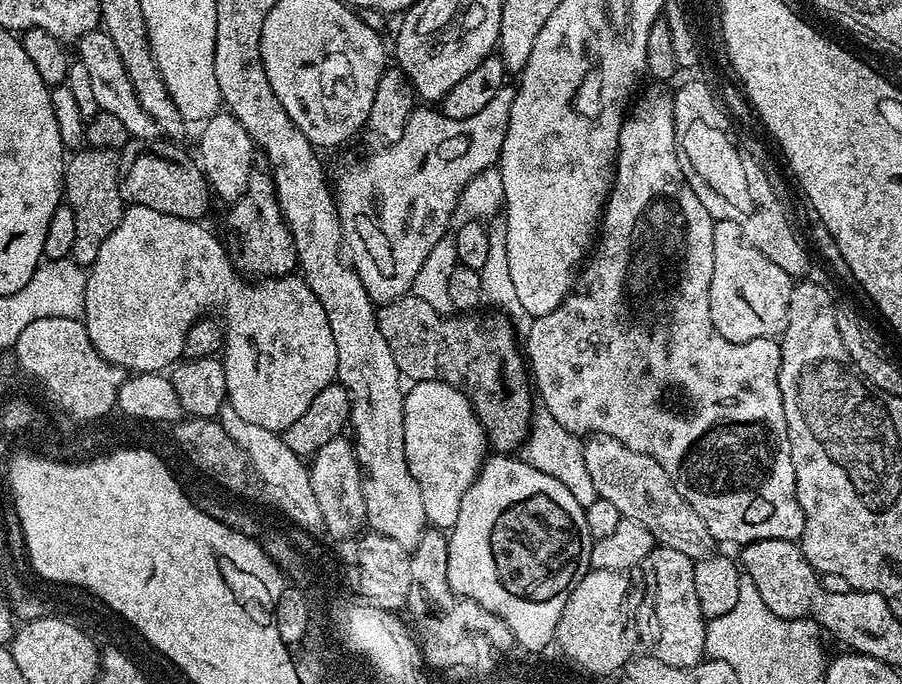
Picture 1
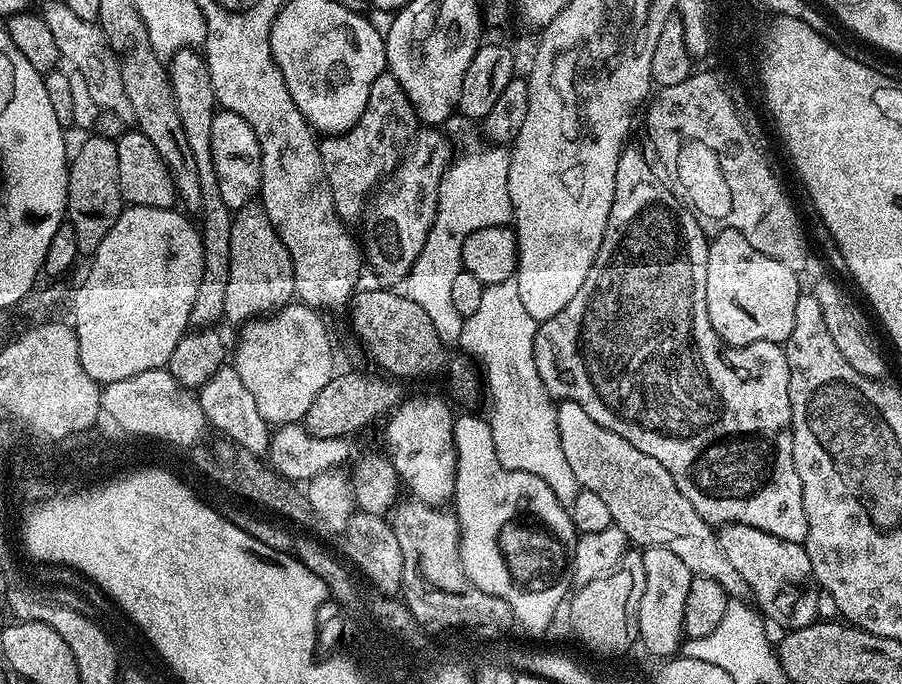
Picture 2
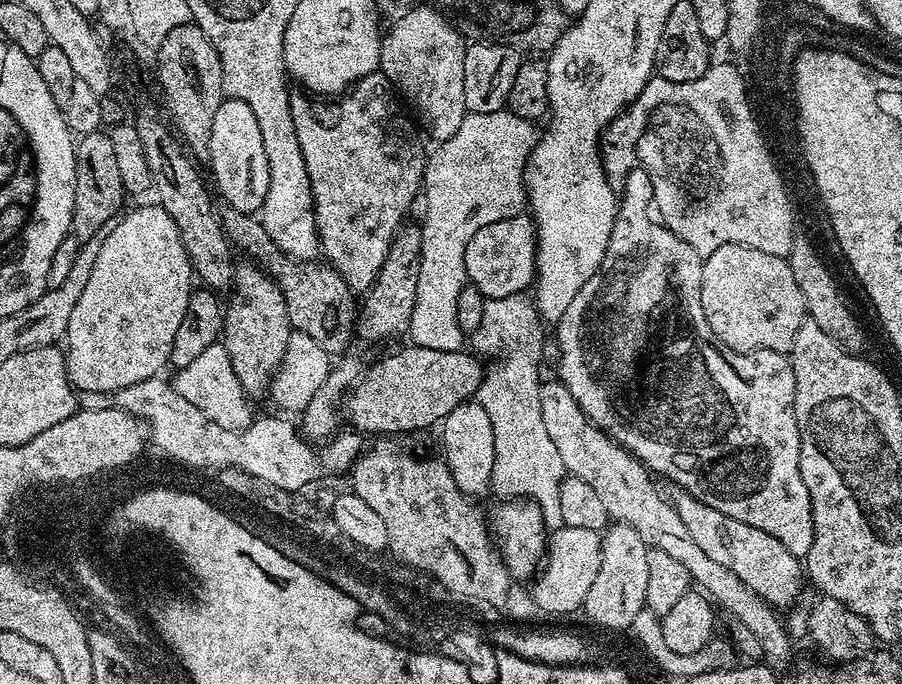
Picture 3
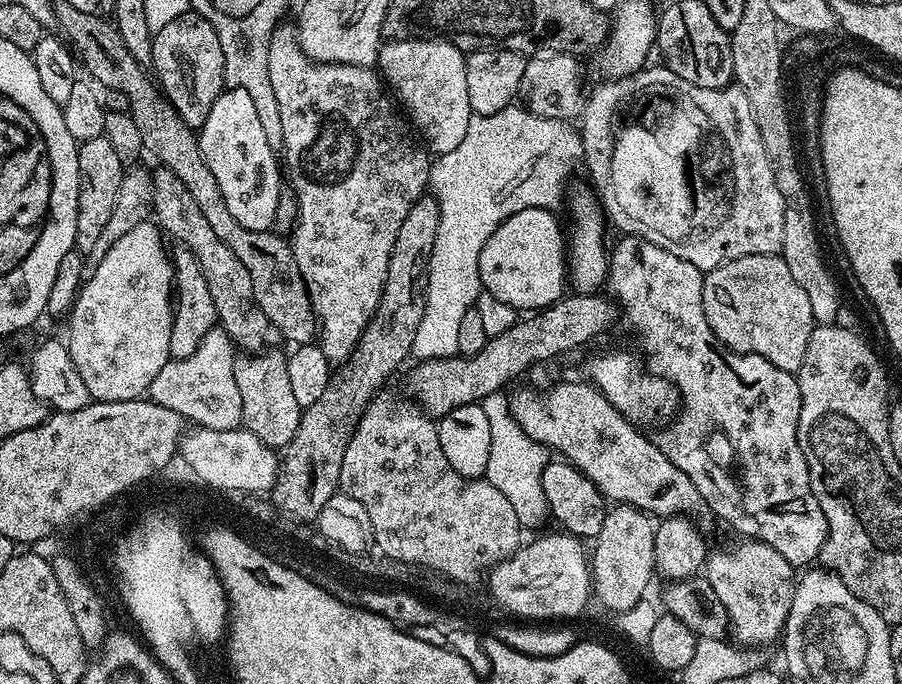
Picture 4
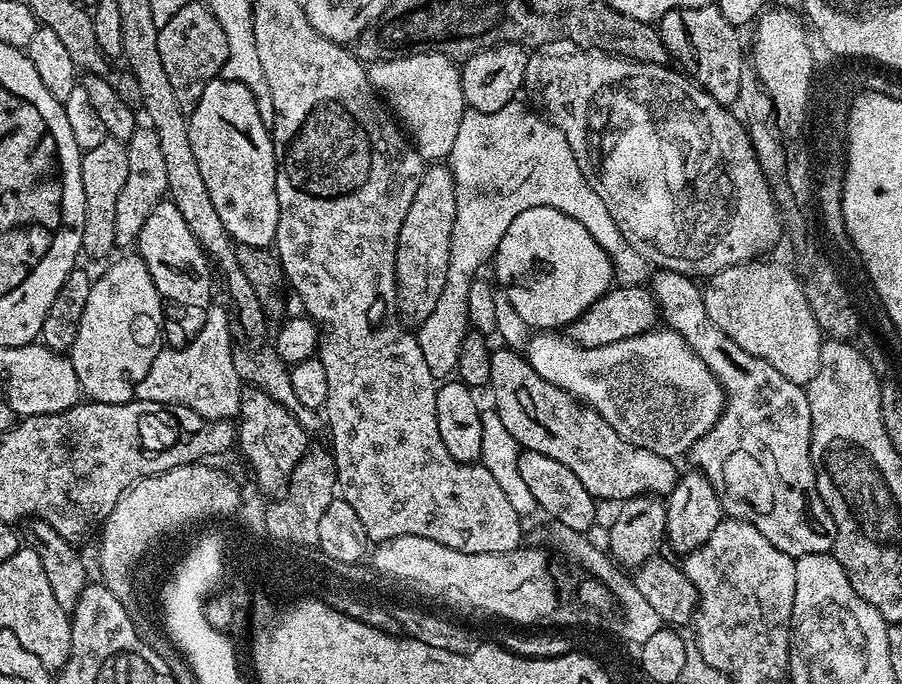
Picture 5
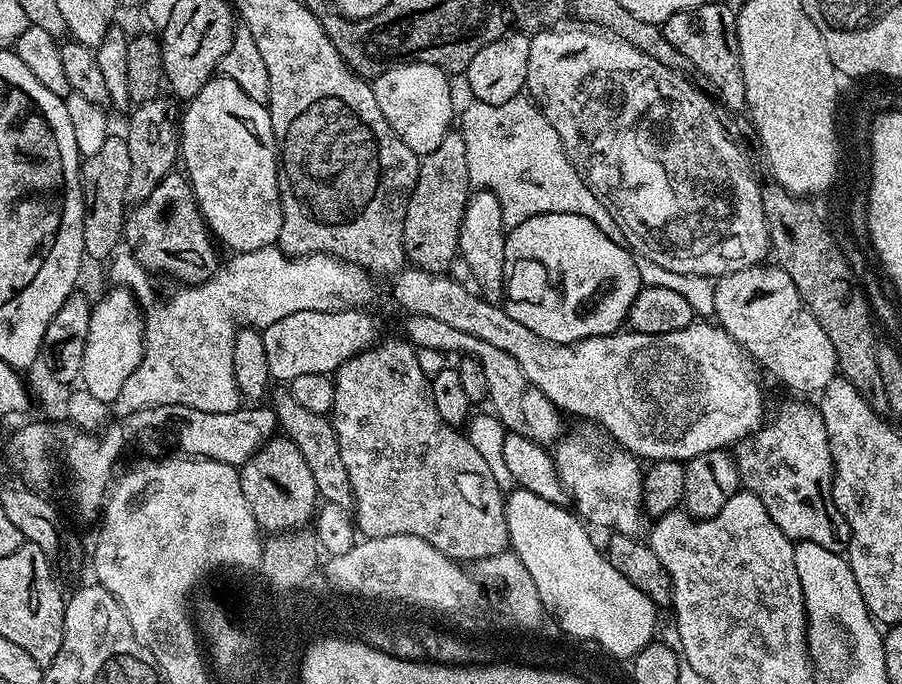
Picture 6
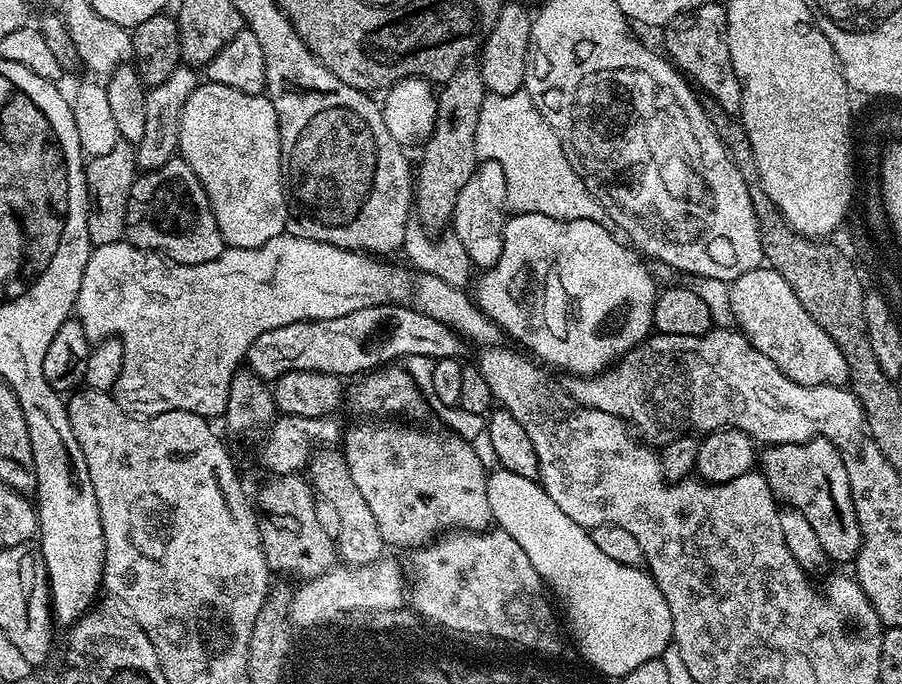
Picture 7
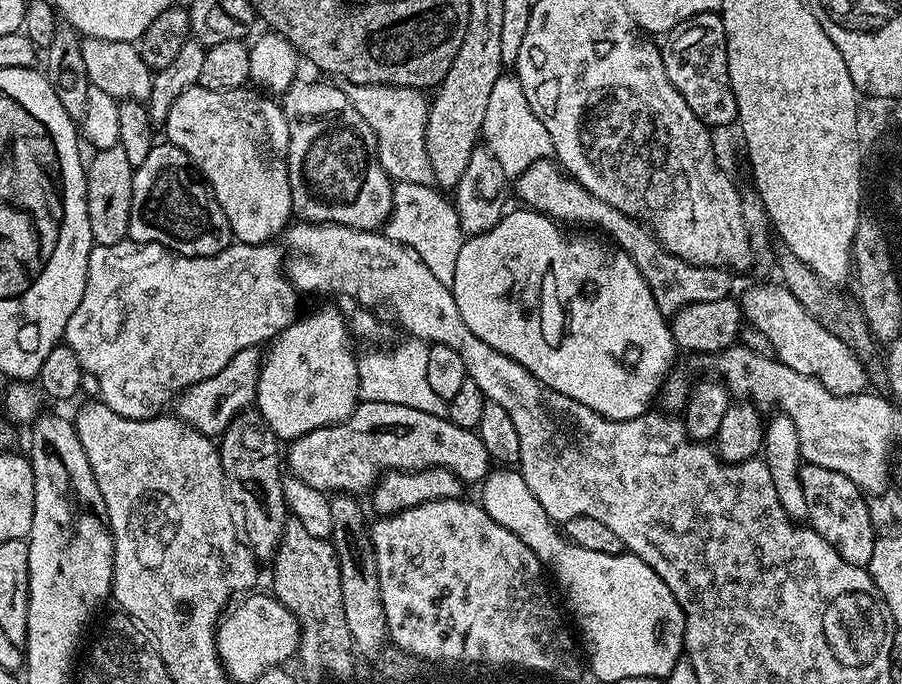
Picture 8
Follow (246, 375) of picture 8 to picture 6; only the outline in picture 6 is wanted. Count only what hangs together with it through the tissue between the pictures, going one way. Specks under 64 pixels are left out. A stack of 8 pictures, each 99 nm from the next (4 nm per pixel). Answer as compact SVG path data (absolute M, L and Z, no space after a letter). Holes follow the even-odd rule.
M346 308L342 312L298 310L298 314L285 311L278 322L262 332L262 346L266 346L266 366L270 366L272 380L276 382L290 382L306 374L328 376L350 358L375 345L377 340L375 318L368 310L355 308ZM412 314L407 319L403 335L408 343L417 349L438 350L450 356L451 354L470 356L480 361L485 371L485 379L490 385L488 400L491 409L507 431L520 433L545 446L553 445L563 435L564 425L562 426L561 411L529 382L522 374L518 362L511 358L506 350L501 350L491 345L490 342L482 342L481 339L474 338L474 334L466 334L454 326L449 326L446 322L438 322L438 318L426 318Z

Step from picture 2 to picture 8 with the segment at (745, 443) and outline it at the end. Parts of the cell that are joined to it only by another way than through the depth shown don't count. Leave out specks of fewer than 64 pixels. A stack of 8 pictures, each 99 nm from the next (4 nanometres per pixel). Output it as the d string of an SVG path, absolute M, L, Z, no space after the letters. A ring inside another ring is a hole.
M804 464L800 469L802 490L806 494L808 507L807 523L816 531L846 562L857 566L867 566L874 554L874 526L870 518L868 500L860 487L846 474L838 474L838 470L826 470L822 466Z

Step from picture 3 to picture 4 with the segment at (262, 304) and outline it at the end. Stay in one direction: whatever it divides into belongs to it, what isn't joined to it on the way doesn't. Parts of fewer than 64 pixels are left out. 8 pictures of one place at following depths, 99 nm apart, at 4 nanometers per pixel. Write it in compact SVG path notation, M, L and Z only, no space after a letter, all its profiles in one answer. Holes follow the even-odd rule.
M265 350L255 354L237 355L234 362L234 382L242 397L242 424L253 432L267 448L287 449L298 430L302 411L298 398L294 398L294 386L290 386L290 374L285 353Z

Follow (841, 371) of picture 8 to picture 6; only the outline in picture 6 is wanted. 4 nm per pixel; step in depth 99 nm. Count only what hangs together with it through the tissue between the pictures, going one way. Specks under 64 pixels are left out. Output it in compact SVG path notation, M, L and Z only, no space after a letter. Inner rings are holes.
M761 262L746 270L727 272L715 283L715 323L723 328L726 334L730 334L730 338L734 342L738 342L761 369L764 367L774 379L781 380L786 387L793 388L796 392L819 394L831 380L837 379L834 348L830 344L829 338L826 338L822 326L818 324L817 318L814 318L810 310L803 304L798 290L795 289L790 276L786 274L786 270L777 267L772 262Z

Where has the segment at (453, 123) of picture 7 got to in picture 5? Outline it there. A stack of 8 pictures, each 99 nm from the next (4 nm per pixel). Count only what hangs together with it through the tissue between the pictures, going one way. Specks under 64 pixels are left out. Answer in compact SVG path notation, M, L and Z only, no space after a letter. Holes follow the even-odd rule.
M440 162L429 163L422 174L422 182L418 182L414 202L410 202L410 210L406 210L402 230L398 230L396 247L396 307L405 321L413 320L413 325L418 326L430 318L438 298L442 298L442 286L446 286L446 270L450 266L450 238L454 230L455 213L456 187L451 168Z

